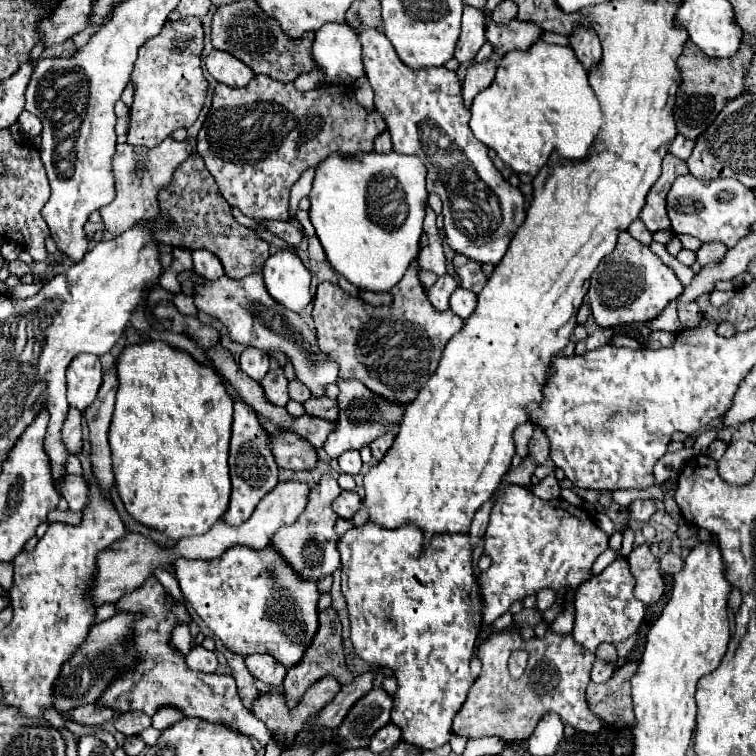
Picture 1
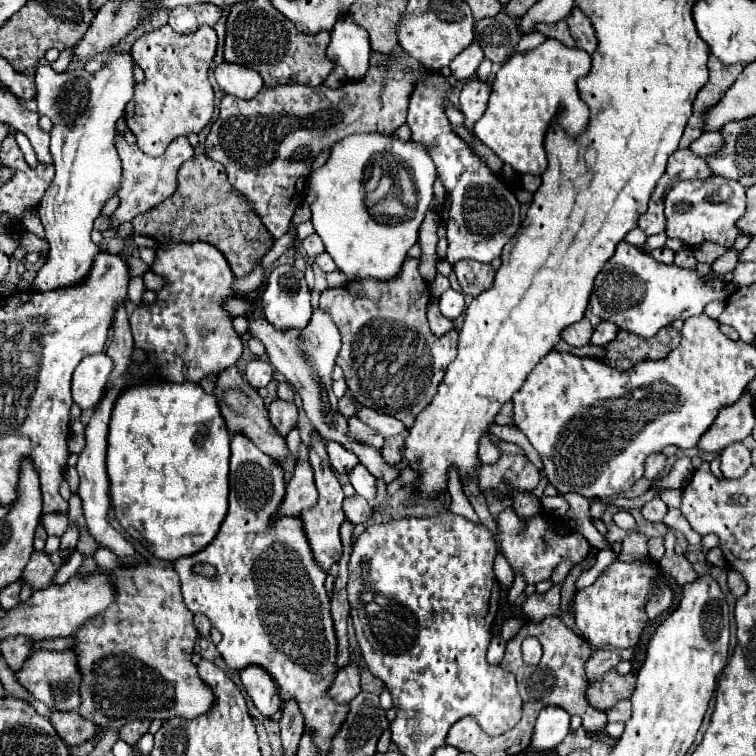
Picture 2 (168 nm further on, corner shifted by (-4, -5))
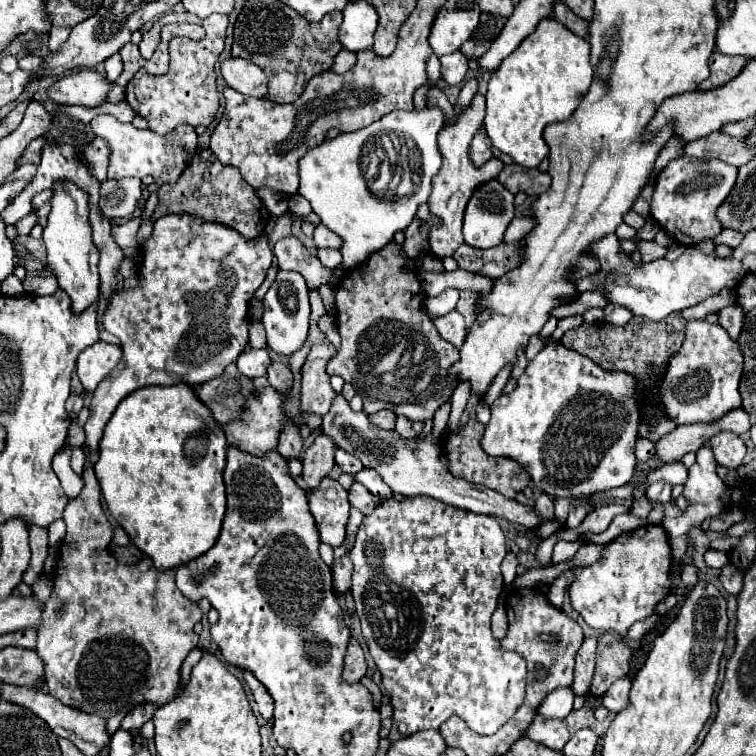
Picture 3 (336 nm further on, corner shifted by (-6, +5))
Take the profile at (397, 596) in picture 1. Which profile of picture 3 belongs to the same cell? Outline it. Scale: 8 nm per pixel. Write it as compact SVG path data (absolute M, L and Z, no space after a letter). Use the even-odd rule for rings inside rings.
M425 495L405 497L401 501L387 499L379 507L375 507L373 513L363 517L359 533L357 533L355 547L349 553L349 557L355 565L351 595L355 599L357 615L361 619L361 629L363 629L365 643L367 643L369 653L373 655L373 659L377 663L377 669L381 671L383 685L385 685L385 689L391 697L393 721L397 723L397 727L403 735L411 735L411 733L417 733L417 731L423 731L423 729L439 729L439 725L453 715L465 719L467 727L473 729L475 733L493 735L513 717L513 713L523 703L527 663L519 653L503 649L501 643L491 633L491 615L497 607L497 597L503 589L503 577L501 577L499 565L501 565L505 555L507 555L507 539L505 539L499 523L495 521L495 517L471 513L471 511L465 511L465 509L459 509L459 507L451 507L451 505L445 505L445 503L435 501L431 497L425 497Z

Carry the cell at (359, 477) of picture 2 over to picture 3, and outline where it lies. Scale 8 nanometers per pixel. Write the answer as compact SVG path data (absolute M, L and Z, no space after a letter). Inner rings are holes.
M363 469L361 473L357 473L357 477L355 477L359 483L363 483L375 497L379 497L379 499L389 499L389 497L393 497L393 491L389 489L389 485L385 485L383 483L383 479L375 473L375 471L371 471L371 469Z

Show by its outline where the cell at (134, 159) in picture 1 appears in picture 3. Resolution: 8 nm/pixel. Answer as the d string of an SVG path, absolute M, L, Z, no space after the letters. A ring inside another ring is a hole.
M99 115L91 121L91 127L93 133L109 141L113 149L107 175L109 179L151 175L155 179L163 179L165 183L173 183L197 153L197 133L191 125L179 125L173 133L157 135L151 129L137 129L133 123L121 123L113 115Z

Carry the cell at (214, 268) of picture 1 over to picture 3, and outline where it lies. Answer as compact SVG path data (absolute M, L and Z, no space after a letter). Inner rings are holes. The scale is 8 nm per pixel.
M187 213L165 215L155 221L153 235L141 245L141 265L137 271L139 285L115 293L103 311L103 329L119 337L123 357L117 369L111 371L111 375L103 379L93 393L89 407L91 415L85 423L91 455L97 453L105 423L111 419L121 399L125 399L129 393L149 385L185 383L189 387L197 387L213 377L219 377L219 373L223 373L225 367L247 349L247 307L255 291L265 281L271 261L273 251L269 249L269 239L265 233L255 239L245 239L233 227L203 221Z

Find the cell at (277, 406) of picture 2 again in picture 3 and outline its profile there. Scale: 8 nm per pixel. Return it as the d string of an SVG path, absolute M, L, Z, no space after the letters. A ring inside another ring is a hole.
M287 423L281 437L277 453L285 459L301 459L303 455L303 439L299 435L299 429L293 423Z

